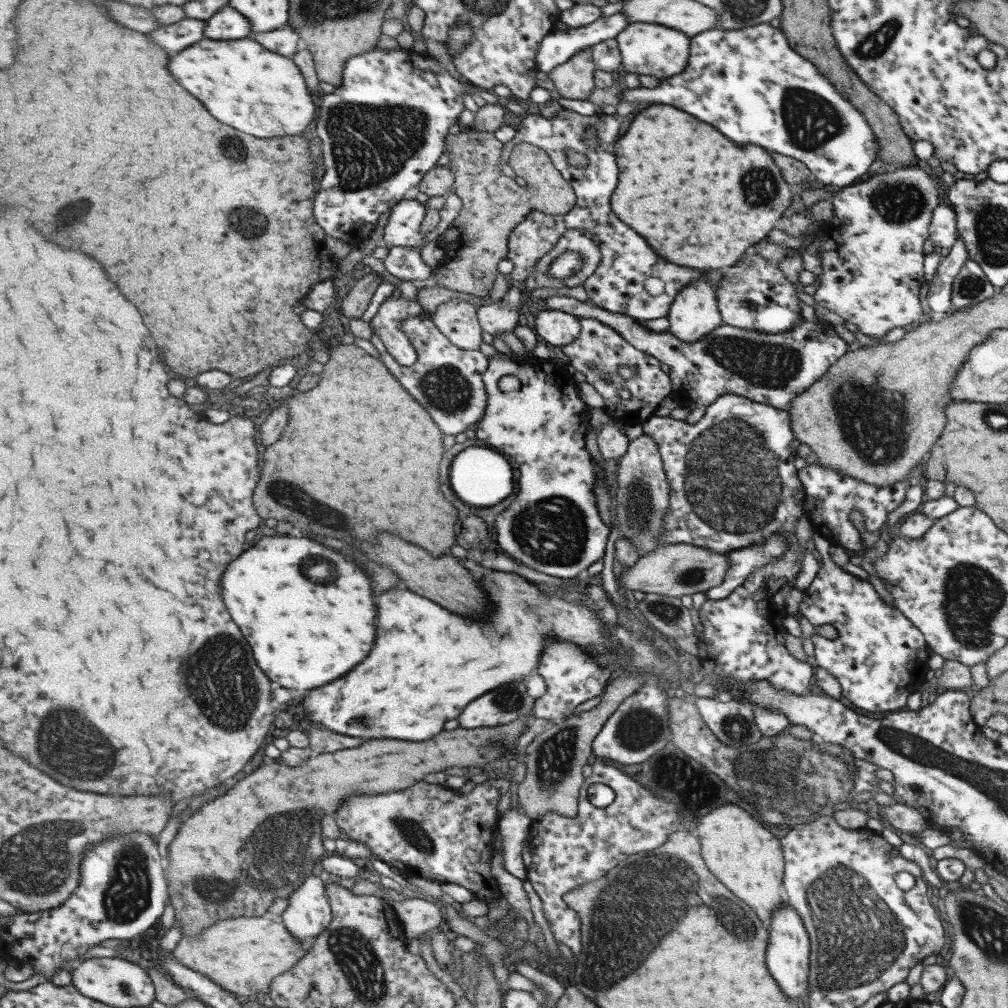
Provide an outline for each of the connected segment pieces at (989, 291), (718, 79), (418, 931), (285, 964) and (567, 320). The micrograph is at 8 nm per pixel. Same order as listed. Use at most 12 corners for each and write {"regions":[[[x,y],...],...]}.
{"regions":[[[968,258],[952,282],[954,310],[995,291],[980,266]],[[779,28],[691,37],[624,99],[693,114],[834,190],[868,175],[863,115]],[[428,897],[391,904],[407,940],[444,928],[445,908]],[[276,917],[219,921],[173,955],[268,999],[311,951]],[[564,310],[538,311],[528,320],[541,341],[571,344],[581,318]]]}

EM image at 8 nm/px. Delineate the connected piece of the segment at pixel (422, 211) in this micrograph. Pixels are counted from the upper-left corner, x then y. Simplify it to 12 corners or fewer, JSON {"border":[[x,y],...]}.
{"border":[[412,196],[393,207],[383,242],[424,248],[428,209]]}

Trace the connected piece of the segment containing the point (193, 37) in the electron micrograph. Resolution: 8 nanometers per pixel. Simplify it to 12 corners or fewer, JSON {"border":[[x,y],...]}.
{"border":[[205,20],[163,26],[151,38],[181,52],[205,38]]}

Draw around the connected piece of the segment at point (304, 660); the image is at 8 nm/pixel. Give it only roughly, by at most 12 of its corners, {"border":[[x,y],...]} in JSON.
{"border":[[263,536],[225,602],[271,680],[313,690],[377,640],[373,580]]}

